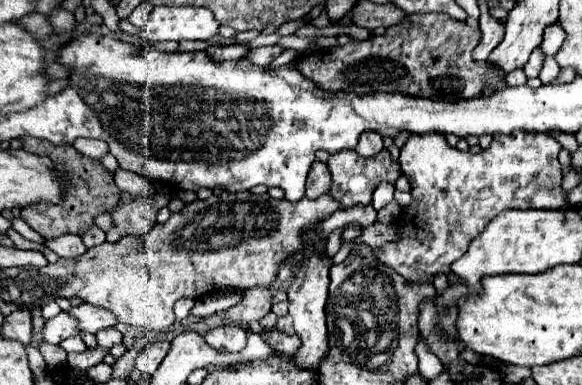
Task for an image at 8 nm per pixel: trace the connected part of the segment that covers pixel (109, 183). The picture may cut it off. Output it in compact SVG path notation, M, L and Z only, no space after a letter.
M30 136L20 138L20 140L22 140L22 148L26 152L34 152L36 156L48 156L52 160L54 174L62 180L62 192L64 192L62 202L58 202L58 204L36 202L22 210L22 220L30 228L34 228L38 234L42 234L44 238L50 240L50 238L64 236L64 234L84 236L94 226L96 216L100 216L104 212L112 212L120 204L122 190L116 186L114 174L104 170L104 166L98 160L90 160L90 158L78 154L70 144L54 146L48 140L30 138Z

